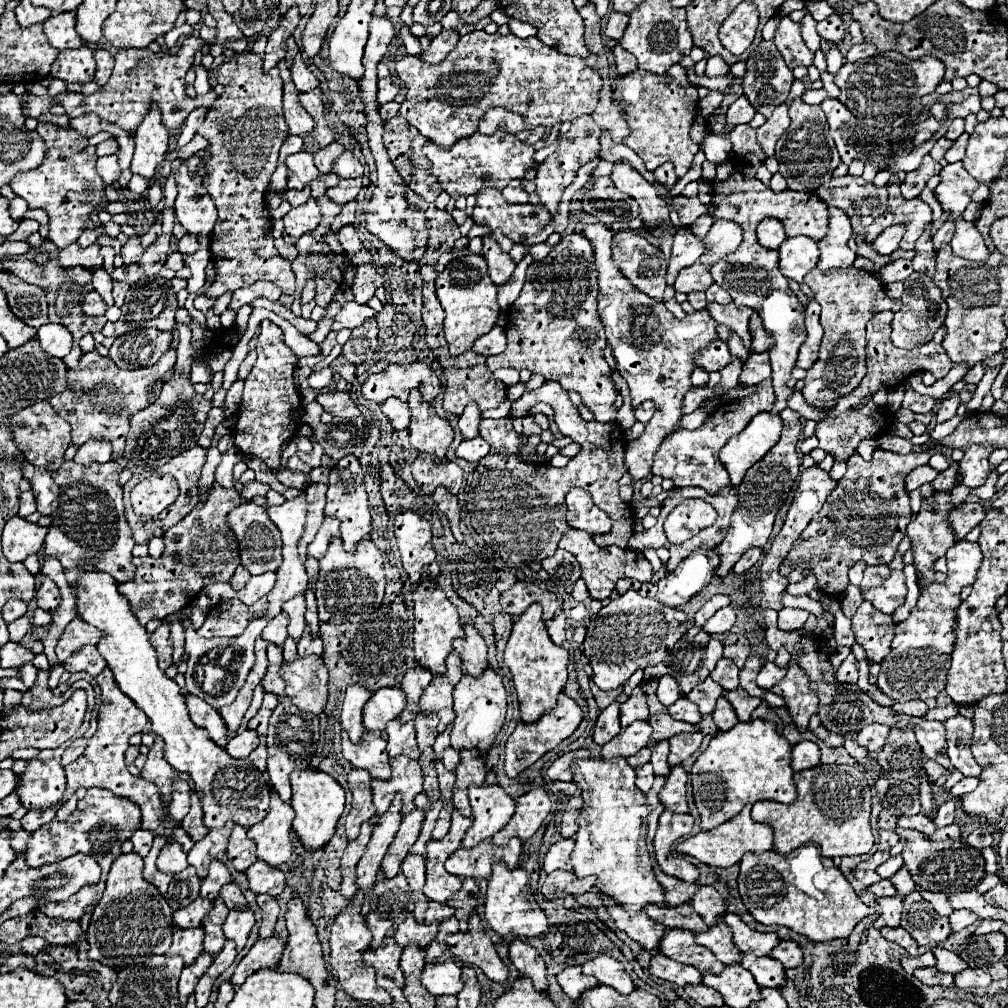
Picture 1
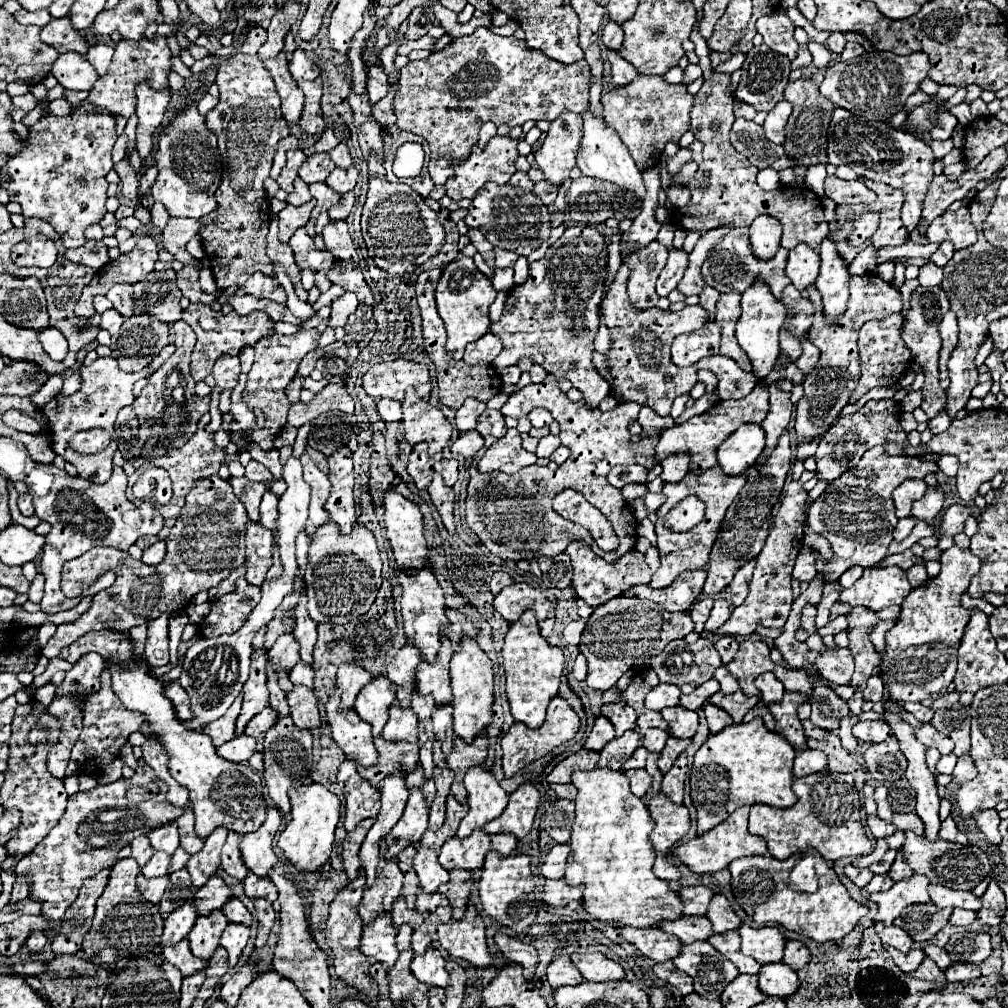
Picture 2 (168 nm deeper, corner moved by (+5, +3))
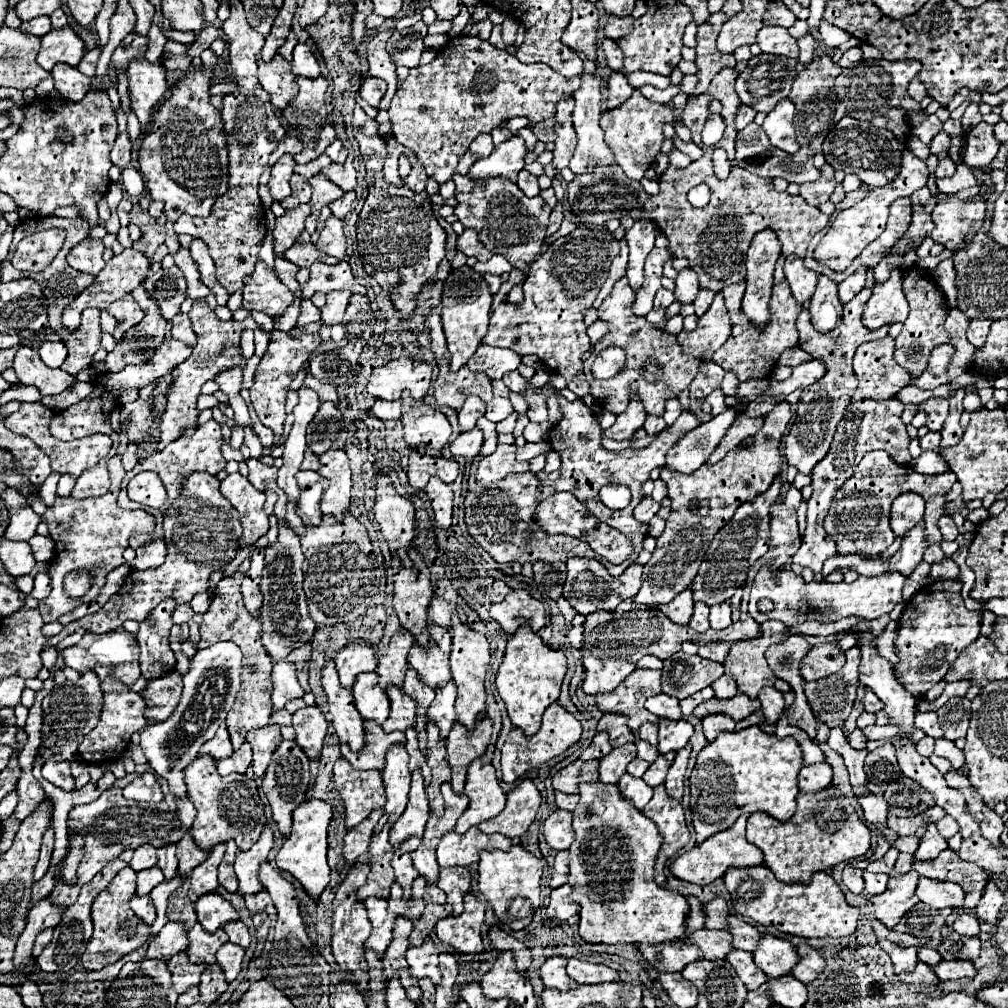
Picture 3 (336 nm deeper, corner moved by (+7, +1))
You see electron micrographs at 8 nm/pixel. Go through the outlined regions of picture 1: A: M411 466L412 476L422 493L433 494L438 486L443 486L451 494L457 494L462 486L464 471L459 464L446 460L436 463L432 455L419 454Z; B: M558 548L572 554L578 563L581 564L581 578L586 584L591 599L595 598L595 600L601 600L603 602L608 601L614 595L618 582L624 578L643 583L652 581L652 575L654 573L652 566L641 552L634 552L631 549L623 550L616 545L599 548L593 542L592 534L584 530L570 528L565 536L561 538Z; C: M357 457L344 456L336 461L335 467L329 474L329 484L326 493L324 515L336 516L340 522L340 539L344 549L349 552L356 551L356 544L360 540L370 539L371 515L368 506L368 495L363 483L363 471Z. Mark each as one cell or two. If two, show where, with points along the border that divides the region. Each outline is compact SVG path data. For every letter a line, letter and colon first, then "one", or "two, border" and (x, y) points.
A: one
B: one
C: one

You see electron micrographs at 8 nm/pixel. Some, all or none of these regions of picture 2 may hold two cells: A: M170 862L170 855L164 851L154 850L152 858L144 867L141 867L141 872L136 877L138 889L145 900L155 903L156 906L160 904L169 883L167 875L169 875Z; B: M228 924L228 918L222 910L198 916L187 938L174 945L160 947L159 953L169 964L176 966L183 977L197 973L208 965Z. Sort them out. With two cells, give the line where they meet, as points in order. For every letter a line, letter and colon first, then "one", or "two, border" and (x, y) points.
A: two, border (140, 872), (147, 877), (166, 876)
B: two, border (187, 938), (186, 940), (191, 952), (207, 960)

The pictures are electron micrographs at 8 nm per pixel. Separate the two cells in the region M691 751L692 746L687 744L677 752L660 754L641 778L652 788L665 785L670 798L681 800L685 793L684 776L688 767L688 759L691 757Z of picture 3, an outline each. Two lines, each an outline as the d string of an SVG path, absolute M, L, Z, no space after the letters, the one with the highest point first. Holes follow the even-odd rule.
M690 744L685 745L676 752L674 762L670 766L667 777L663 785L670 798L679 799L683 798L684 791L684 776L686 768L688 767L688 759L691 757L692 746Z
M676 752L660 754L654 763L651 763L646 773L644 773L643 781L654 788L658 785L663 785L666 780L668 770L674 762Z

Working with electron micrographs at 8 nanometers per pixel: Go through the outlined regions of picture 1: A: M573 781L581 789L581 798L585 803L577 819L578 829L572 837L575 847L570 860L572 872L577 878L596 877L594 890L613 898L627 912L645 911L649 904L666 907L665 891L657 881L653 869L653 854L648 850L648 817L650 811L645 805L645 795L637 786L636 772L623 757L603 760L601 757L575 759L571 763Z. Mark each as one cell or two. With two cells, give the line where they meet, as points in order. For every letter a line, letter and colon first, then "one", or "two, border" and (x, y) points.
A: one

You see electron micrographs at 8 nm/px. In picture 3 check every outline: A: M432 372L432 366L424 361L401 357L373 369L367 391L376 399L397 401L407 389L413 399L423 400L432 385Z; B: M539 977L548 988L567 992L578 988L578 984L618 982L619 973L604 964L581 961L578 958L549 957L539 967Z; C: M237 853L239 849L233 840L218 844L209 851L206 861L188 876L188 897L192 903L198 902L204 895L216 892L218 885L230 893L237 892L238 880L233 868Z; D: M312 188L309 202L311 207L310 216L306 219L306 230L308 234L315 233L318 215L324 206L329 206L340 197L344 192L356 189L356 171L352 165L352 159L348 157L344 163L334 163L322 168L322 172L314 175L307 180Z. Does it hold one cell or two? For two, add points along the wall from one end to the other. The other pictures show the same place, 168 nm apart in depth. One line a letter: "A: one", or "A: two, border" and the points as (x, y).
A: one
B: two, border (567, 959), (565, 972), (577, 984)
C: two, border (225, 844), (224, 854), (217, 867), (216, 877), (219, 884)
D: two, border (322, 172), (333, 181), (344, 191)

